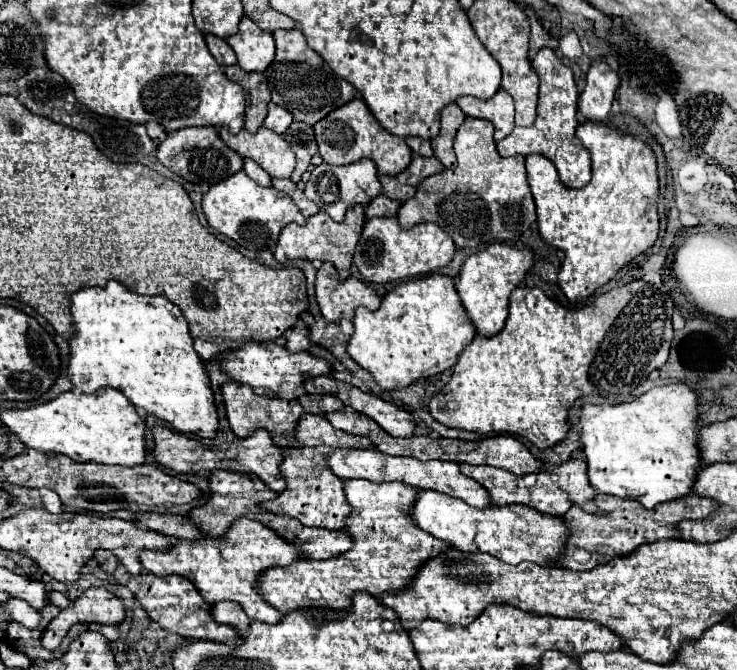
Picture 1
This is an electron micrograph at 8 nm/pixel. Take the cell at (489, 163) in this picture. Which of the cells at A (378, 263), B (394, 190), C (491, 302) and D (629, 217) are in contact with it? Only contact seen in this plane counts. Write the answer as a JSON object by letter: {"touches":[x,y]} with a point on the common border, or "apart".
{"A":{"touches":[428,222]},"B":{"touches":[410,197]},"C":{"touches":[489,244]},"D":{"touches":[530,189]}}

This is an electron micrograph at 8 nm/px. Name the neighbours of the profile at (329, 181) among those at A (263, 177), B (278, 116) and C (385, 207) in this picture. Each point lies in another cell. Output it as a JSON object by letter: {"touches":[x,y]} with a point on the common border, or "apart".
{"A":"apart","B":"apart","C":{"touches":[372,199]}}

